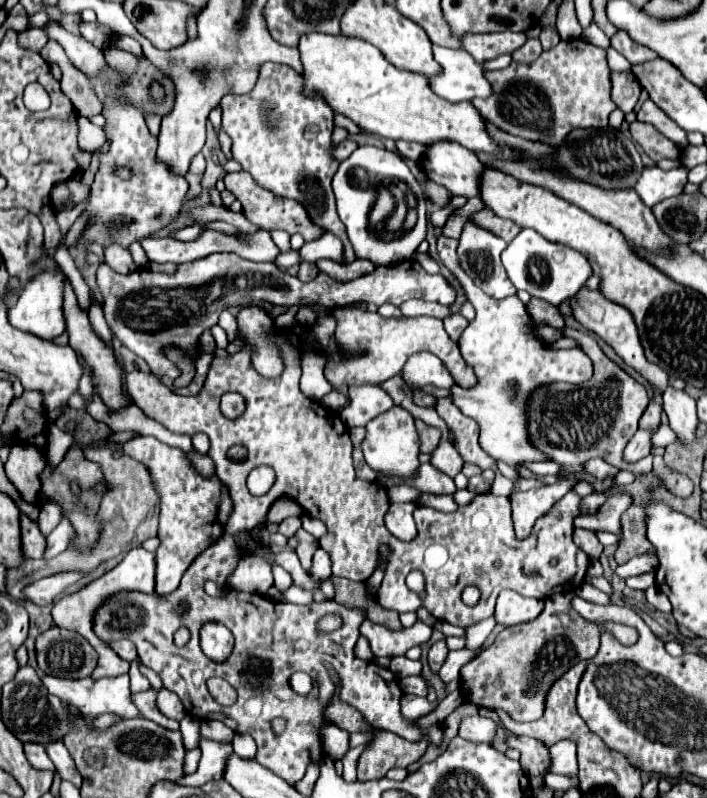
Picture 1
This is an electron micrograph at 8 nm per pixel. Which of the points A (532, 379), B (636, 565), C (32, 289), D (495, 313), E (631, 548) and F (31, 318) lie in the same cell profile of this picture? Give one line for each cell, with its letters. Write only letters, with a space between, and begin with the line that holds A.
A D
B
C F
E

